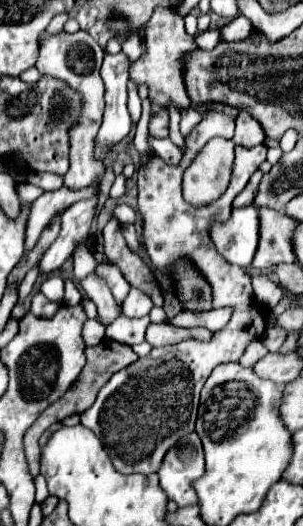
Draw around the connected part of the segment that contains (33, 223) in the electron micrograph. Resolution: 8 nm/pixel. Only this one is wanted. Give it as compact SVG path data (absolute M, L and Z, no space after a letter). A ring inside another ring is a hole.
M66 186L58 188L58 190L50 190L44 192L38 200L34 200L30 204L30 214L28 214L28 222L26 222L26 244L24 244L24 254L28 254L42 230L52 222L52 218L56 218L60 212L64 212L66 208L70 208L74 202L92 196L92 188L80 188L80 190L70 190Z

